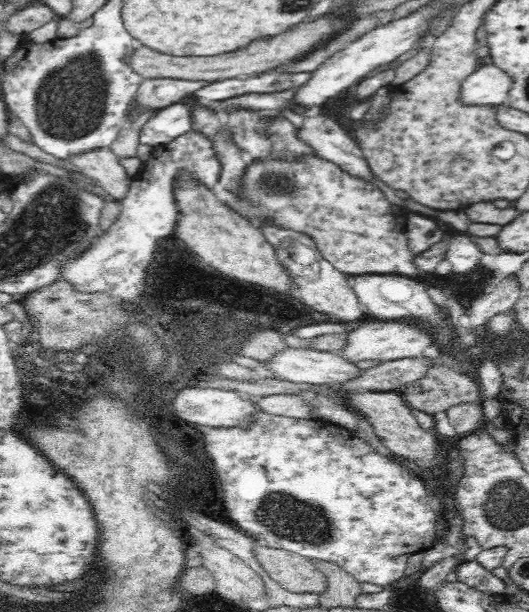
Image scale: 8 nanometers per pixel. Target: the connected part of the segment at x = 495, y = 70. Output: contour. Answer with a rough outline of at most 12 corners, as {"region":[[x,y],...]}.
{"region":[[496,64],[464,80],[465,104],[508,102],[512,76]]}

